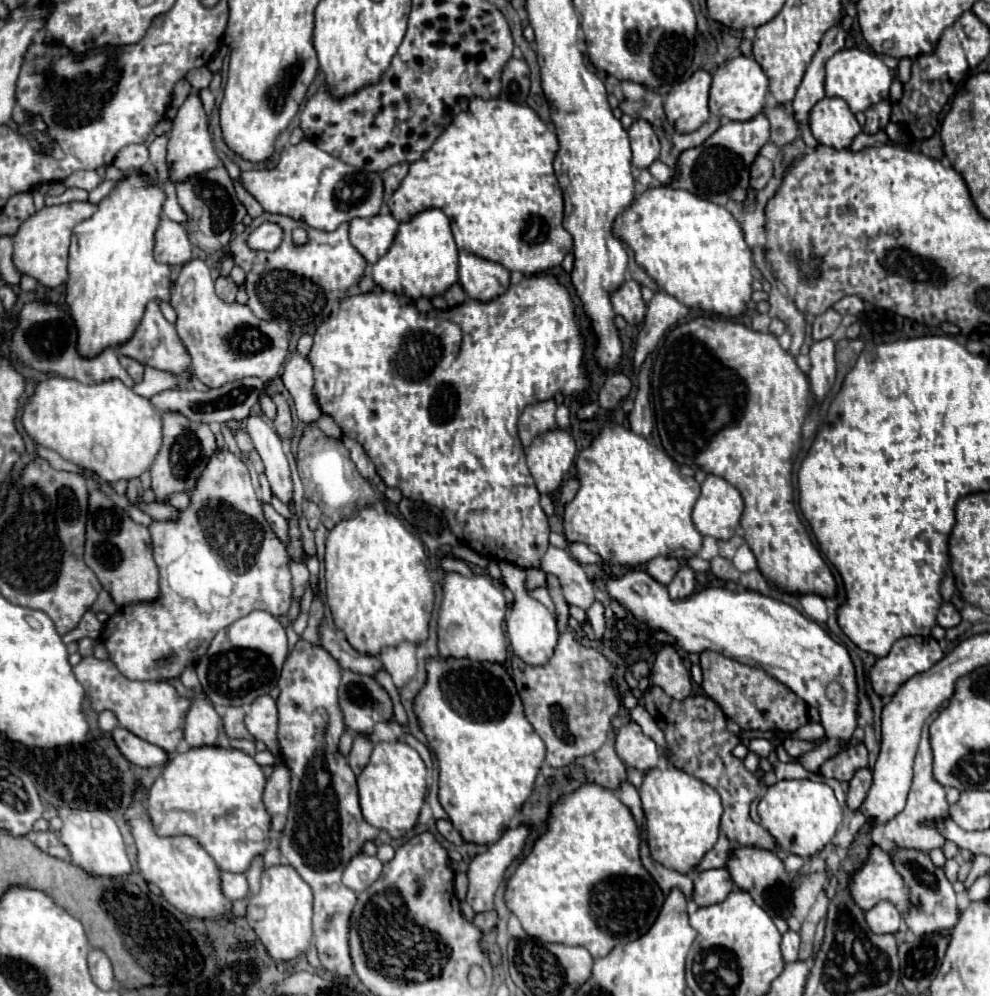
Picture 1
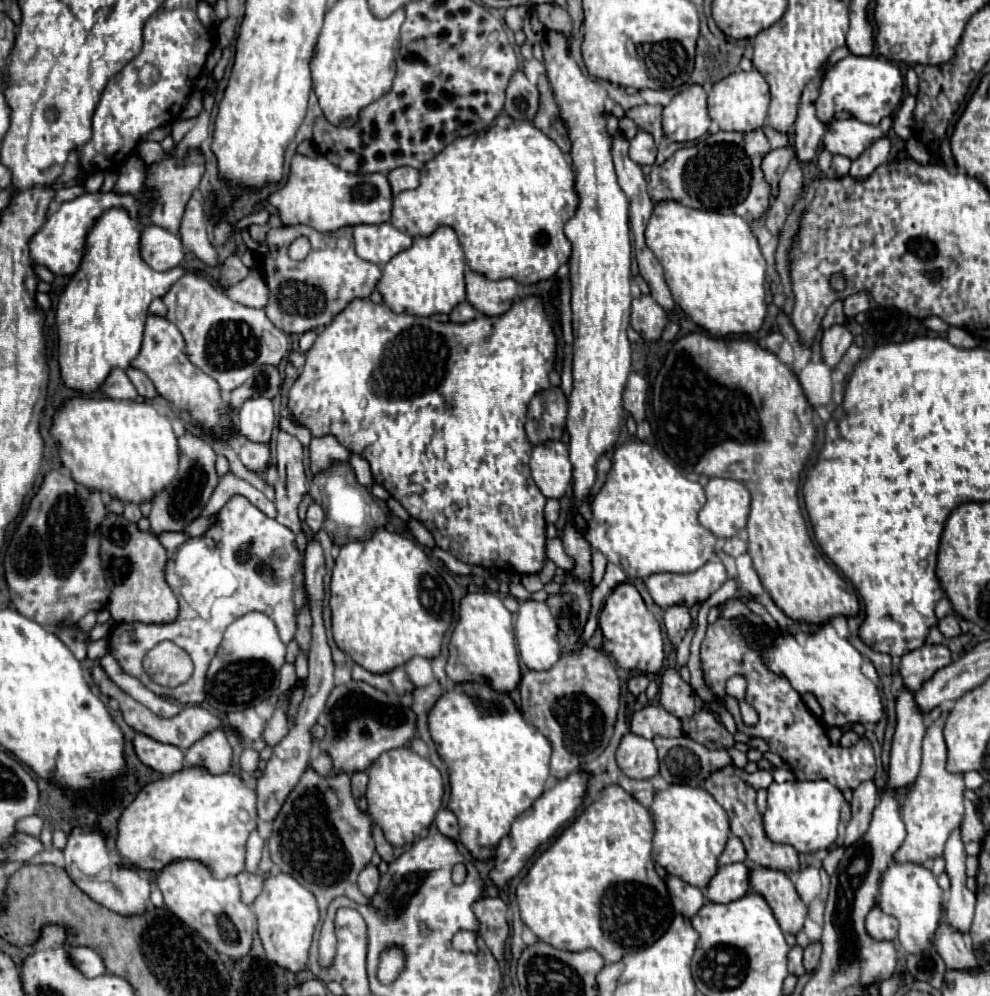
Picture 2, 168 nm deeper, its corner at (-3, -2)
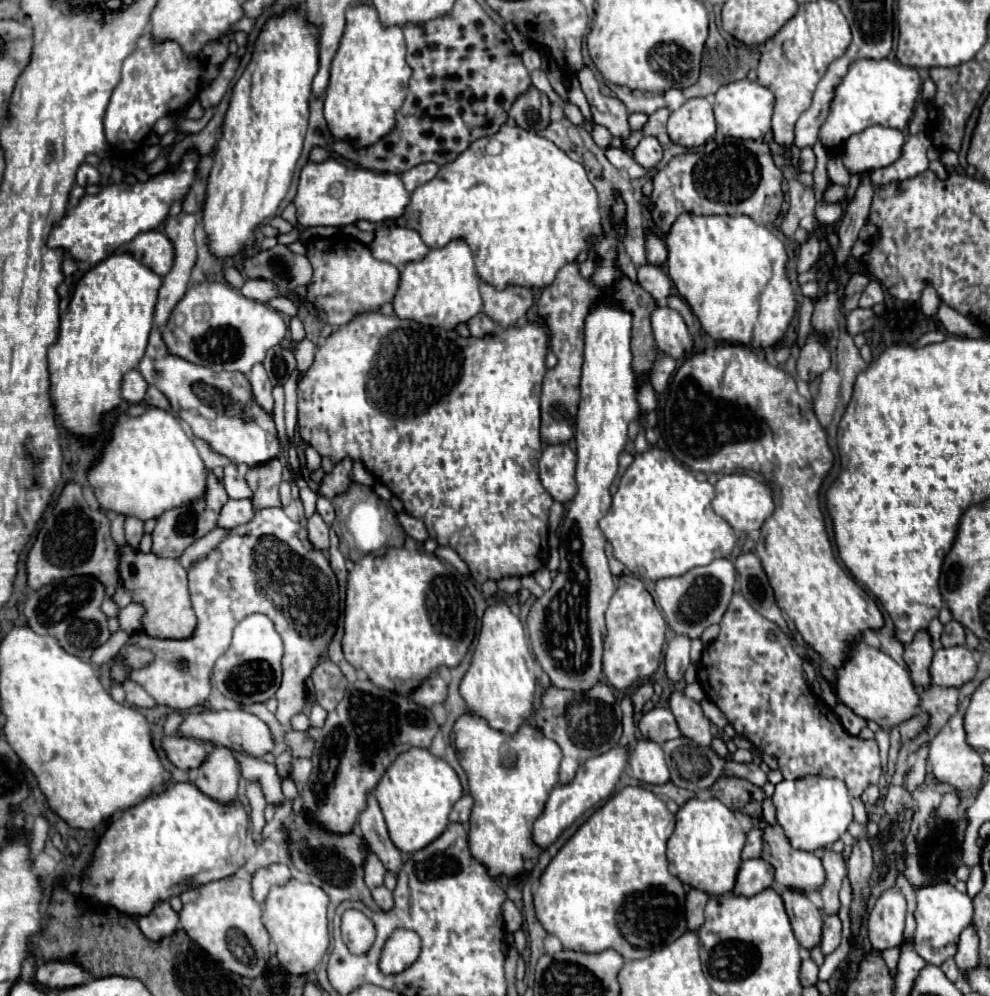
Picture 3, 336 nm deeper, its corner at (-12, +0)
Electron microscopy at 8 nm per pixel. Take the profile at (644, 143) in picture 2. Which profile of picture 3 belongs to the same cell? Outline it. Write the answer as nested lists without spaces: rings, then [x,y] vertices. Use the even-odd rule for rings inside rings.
[[[644,136],[632,152],[634,152],[634,160],[648,170],[654,170],[656,164],[662,160],[662,146],[654,136]]]

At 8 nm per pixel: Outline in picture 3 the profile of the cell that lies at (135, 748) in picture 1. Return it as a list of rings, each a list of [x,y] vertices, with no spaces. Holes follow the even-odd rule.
[[[164,736],[162,750],[166,752],[168,760],[180,770],[190,770],[200,766],[200,762],[204,760],[204,754],[208,754],[202,742],[184,738],[184,736]]]

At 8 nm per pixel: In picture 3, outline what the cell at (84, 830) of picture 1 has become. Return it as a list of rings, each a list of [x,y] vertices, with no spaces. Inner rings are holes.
[[[158,902],[156,908],[146,916],[136,916],[136,924],[150,940],[160,940],[178,928],[178,914],[168,902]]]

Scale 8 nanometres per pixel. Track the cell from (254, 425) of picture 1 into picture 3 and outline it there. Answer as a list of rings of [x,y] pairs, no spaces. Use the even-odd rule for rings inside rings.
[[[256,364],[252,372],[248,374],[248,380],[252,384],[254,400],[272,416],[274,414],[274,398],[272,398],[272,384],[268,382],[268,376],[264,374],[264,366]]]

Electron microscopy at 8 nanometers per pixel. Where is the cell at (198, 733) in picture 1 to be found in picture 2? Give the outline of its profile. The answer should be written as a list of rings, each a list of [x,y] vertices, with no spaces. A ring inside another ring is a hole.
[[[221,730],[203,736],[185,752],[187,766],[207,768],[211,774],[227,772],[231,766],[231,746]]]

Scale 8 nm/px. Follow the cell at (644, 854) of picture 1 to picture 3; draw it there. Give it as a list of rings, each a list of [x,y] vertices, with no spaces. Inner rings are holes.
[[[692,888],[686,894],[686,922],[688,922],[688,930],[696,932],[702,924],[704,924],[704,906],[708,902],[708,894],[702,890]]]

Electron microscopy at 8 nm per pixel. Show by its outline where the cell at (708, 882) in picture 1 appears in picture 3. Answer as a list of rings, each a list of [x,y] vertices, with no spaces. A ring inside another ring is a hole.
[[[762,858],[746,860],[738,868],[736,884],[732,892],[736,896],[756,896],[758,892],[766,890],[772,884],[772,880],[774,880],[774,874],[768,862],[764,862]]]

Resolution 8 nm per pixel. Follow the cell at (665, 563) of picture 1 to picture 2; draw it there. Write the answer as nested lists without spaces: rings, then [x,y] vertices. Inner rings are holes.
[[[713,560],[691,574],[653,574],[645,578],[645,586],[661,610],[671,608],[671,604],[687,604],[691,610],[695,606],[703,606],[725,580],[725,566],[719,560]]]

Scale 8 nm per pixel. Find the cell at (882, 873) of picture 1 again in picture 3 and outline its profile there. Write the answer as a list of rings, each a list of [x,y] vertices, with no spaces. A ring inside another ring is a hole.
[[[938,882],[938,884],[926,884],[916,886],[916,932],[914,932],[914,950],[916,954],[926,962],[940,966],[946,958],[956,954],[956,942],[958,934],[964,926],[972,920],[972,900],[966,894],[960,894],[952,884]]]

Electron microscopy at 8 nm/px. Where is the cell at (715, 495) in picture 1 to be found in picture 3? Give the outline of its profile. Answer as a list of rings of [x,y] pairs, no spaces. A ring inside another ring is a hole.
[[[728,474],[728,476],[720,476],[718,482],[716,482],[716,498],[712,500],[712,508],[736,532],[750,534],[750,532],[762,528],[764,520],[774,510],[774,502],[772,502],[770,488],[766,484],[758,482],[756,478],[752,478],[748,474]]]

